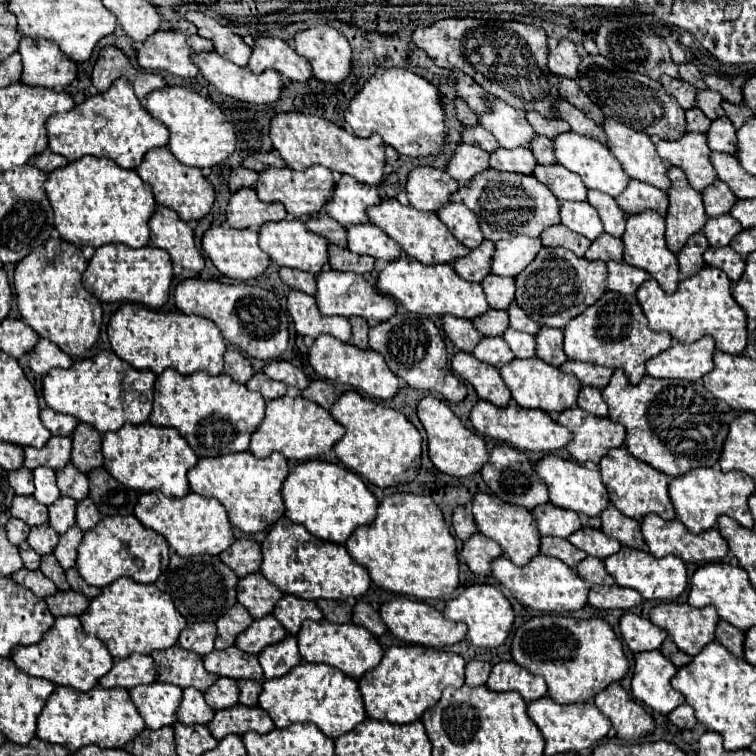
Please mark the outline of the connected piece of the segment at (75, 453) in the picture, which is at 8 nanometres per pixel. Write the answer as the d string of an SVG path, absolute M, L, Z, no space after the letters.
M79 423L71 435L73 439L73 451L71 451L71 463L83 471L89 473L91 469L97 469L103 465L101 457L101 433L95 431L95 427L89 427L89 423Z

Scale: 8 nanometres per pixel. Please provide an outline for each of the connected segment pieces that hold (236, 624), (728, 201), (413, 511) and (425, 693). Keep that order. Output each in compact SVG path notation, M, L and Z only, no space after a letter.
M235 603L221 619L217 619L217 639L215 639L215 649L227 649L233 645L235 637L245 631L251 625L253 617L247 613L247 609L241 603Z
M715 179L709 187L705 187L703 195L703 205L705 205L705 213L709 217L719 217L723 213L729 213L731 205L737 201L737 197L731 193L729 187L725 187L723 181Z
M395 493L385 497L377 507L377 517L369 525L357 527L347 539L345 547L349 555L369 571L371 581L385 591L425 601L425 599L447 597L459 585L457 545L441 511L437 509L431 497L415 493Z
M421 645L389 647L381 663L359 679L359 691L365 703L365 713L371 719L389 723L413 723L425 709L433 707L445 687L461 687L465 681L465 661L457 653L435 651Z

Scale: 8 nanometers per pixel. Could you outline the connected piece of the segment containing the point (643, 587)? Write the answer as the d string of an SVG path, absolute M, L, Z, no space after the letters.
M621 547L615 555L607 557L605 561L607 573L615 579L619 587L631 587L641 593L643 599L657 599L657 601L675 601L687 587L687 569L685 563L677 557L663 557L655 559L651 553L631 549L631 547Z

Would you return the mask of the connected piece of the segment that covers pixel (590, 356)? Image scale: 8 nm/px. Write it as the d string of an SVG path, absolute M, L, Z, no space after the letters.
M605 291L605 295L597 299L593 307L587 307L581 315L571 319L565 325L563 333L563 351L569 359L597 363L611 369L621 367L629 383L635 385L645 375L645 361L659 355L673 343L673 339L667 333L651 331L647 327L647 319L635 295L617 295L615 291Z

